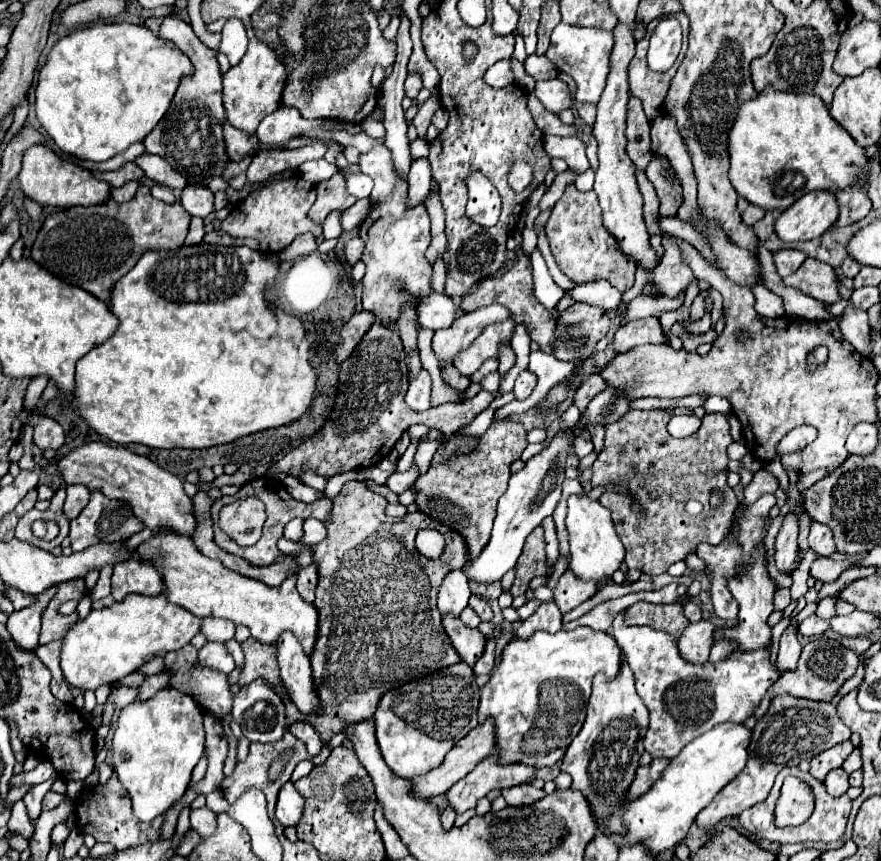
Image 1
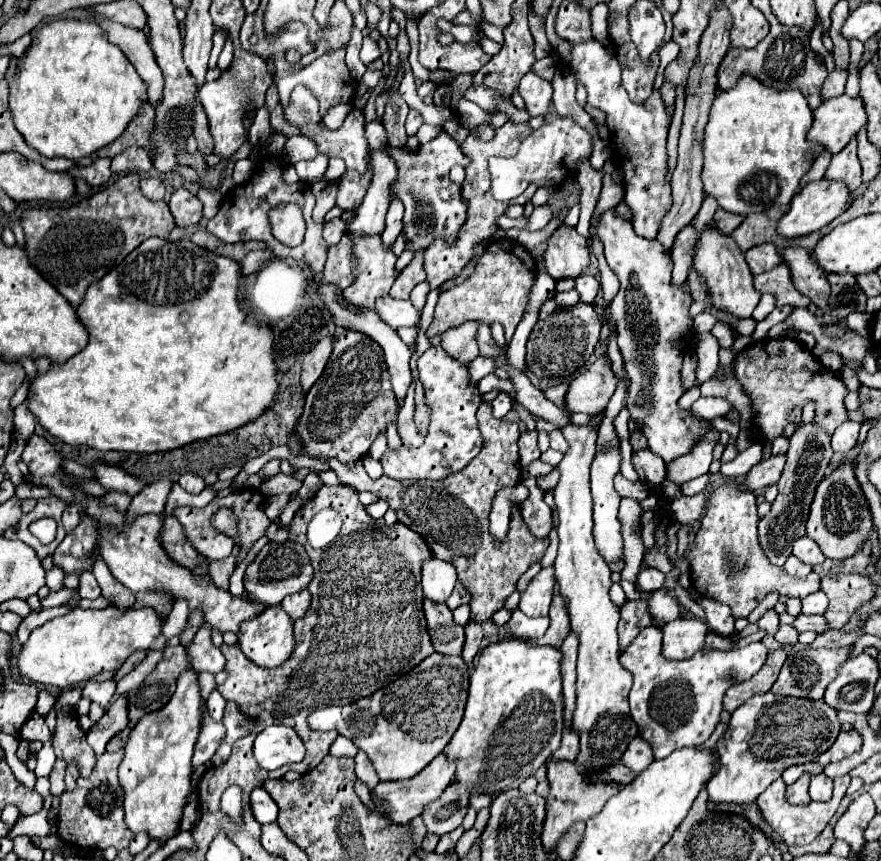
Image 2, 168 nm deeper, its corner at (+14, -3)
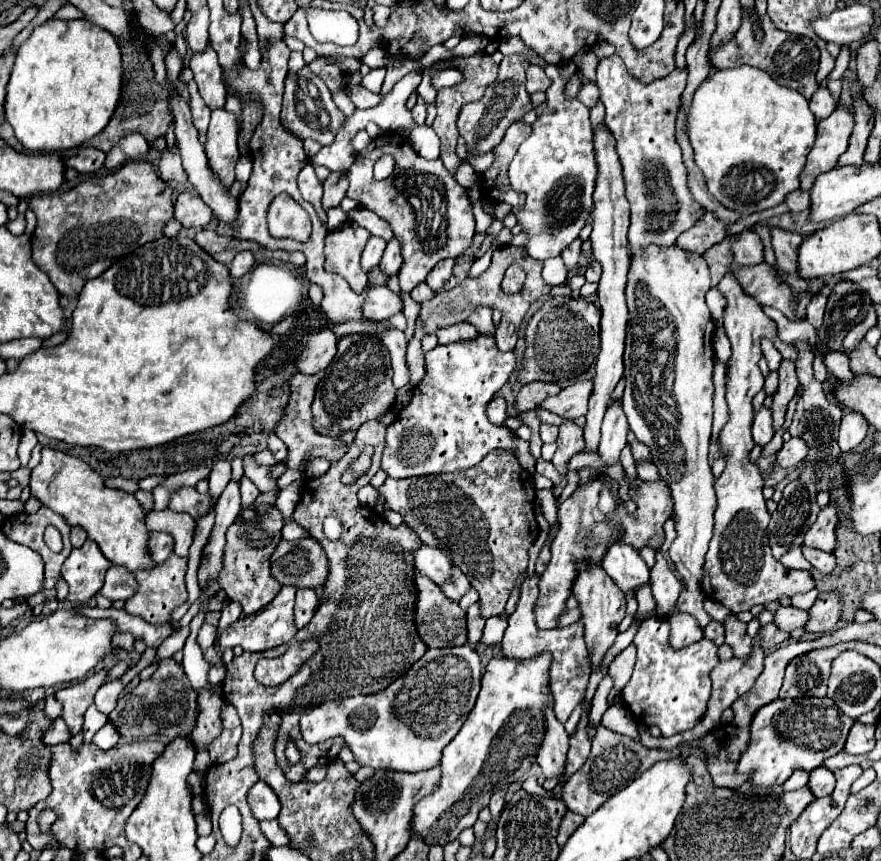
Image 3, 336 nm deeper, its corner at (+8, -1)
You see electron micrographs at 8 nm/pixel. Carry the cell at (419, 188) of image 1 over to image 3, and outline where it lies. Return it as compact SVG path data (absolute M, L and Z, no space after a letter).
M395 238L395 242L389 242L387 248L385 248L385 254L381 258L381 264L379 264L379 270L383 270L385 276L397 276L399 270L401 270L401 264L403 264L403 258L401 258L401 246Z

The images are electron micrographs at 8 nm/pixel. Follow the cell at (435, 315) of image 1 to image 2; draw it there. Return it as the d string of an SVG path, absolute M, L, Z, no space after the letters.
M391 296L377 300L377 314L395 330L401 326L415 326L421 320L421 310L409 300L395 300Z

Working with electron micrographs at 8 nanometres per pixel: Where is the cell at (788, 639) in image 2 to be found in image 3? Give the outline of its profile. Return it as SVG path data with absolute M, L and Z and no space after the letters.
M765 624L759 630L759 644L761 644L763 650L779 646L779 644L783 644L787 640L789 640L789 634L781 632L781 630L775 630L775 624Z

